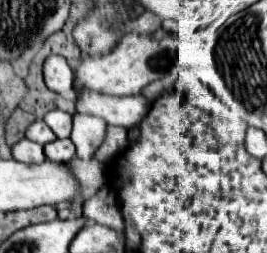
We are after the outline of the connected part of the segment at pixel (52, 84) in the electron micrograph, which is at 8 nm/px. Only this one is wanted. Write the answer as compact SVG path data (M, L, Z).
M51 55L43 65L43 75L45 75L45 85L51 91L65 95L65 97L71 95L71 91L73 91L73 71L63 57Z

